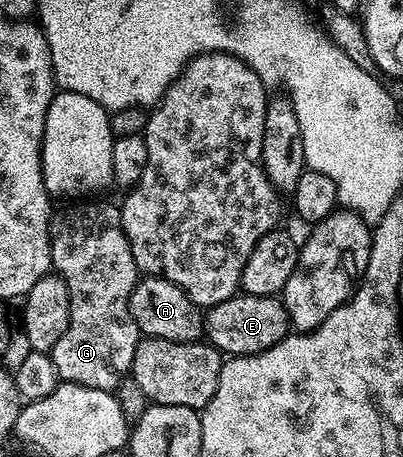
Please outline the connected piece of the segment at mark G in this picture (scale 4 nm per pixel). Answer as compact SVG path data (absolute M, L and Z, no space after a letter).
M75 201L54 212L51 217L51 266L67 282L71 294L69 325L49 352L60 380L64 383L85 385L89 389L114 392L128 378L133 365L133 353L141 338L129 310L129 301L141 272L133 261L129 241L123 232L123 216L120 208L99 201Z

